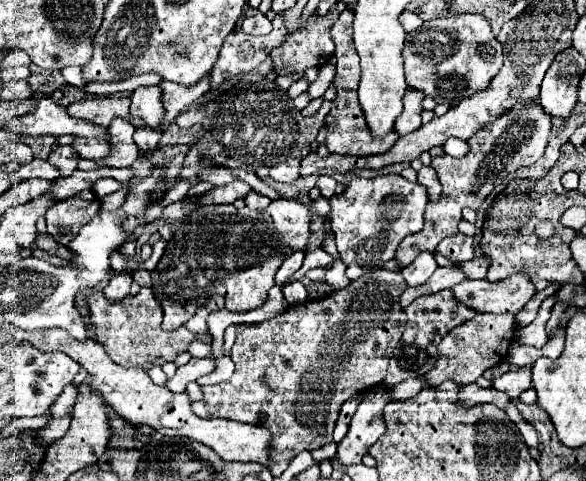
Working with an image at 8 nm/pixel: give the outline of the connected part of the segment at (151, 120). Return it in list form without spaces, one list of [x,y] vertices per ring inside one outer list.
[[[141,86],[131,96],[131,118],[143,120],[145,128],[161,130],[165,108],[161,102],[161,88],[159,86]]]

